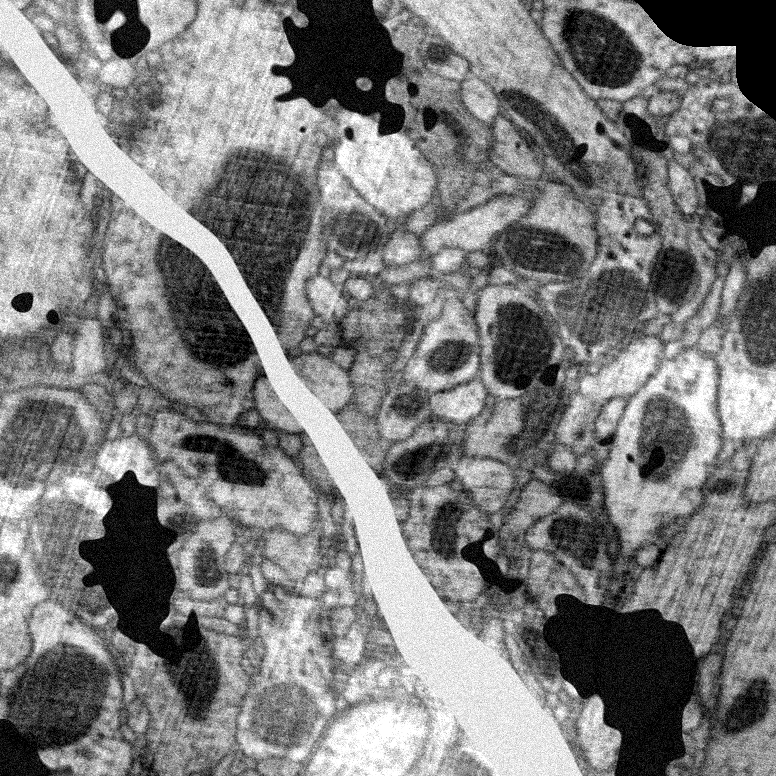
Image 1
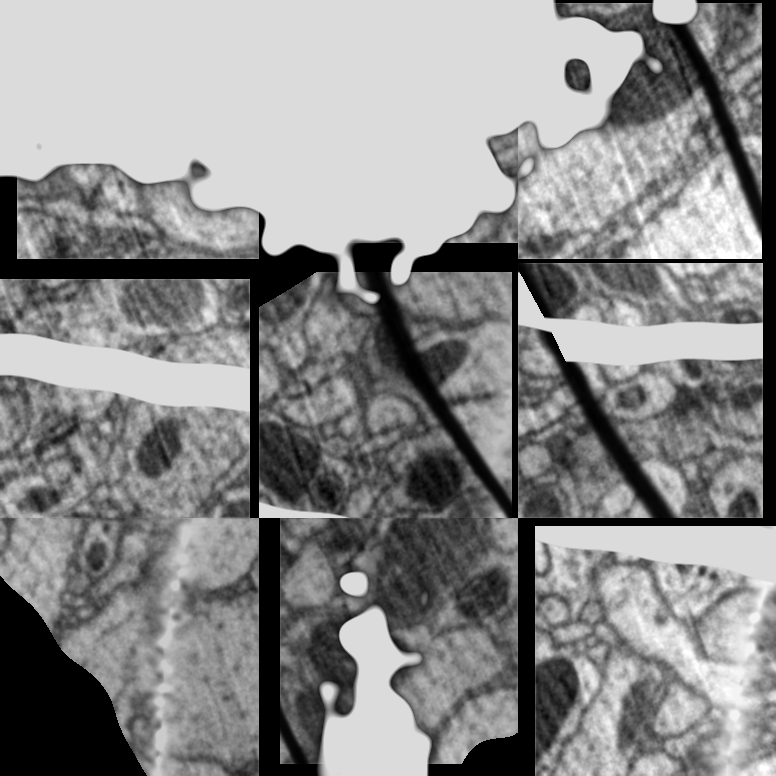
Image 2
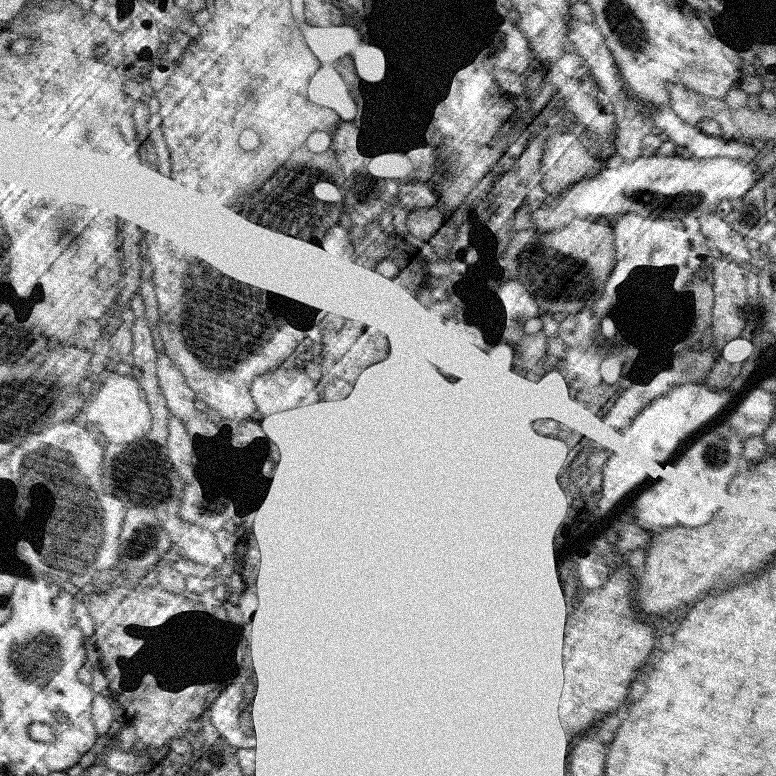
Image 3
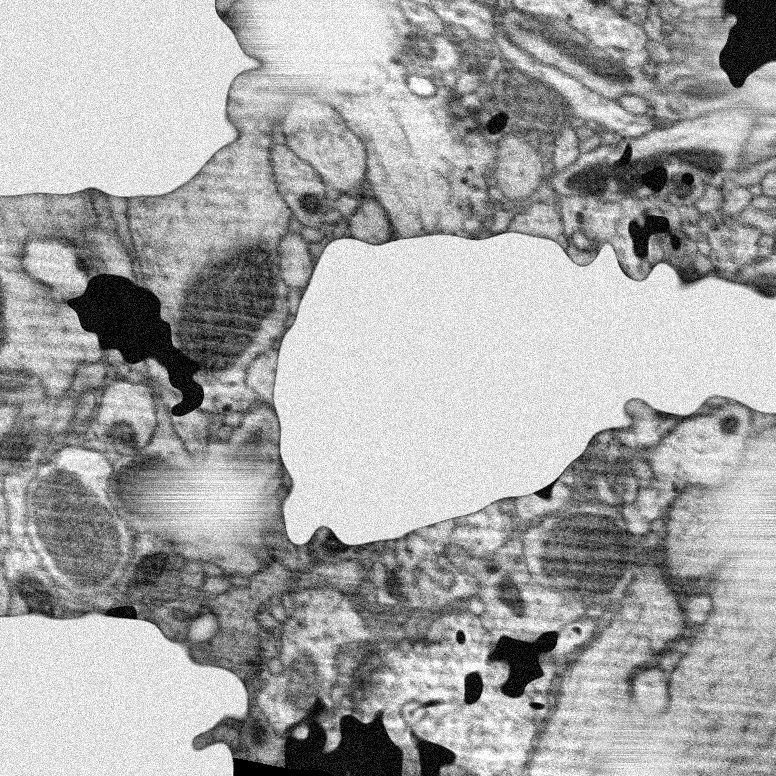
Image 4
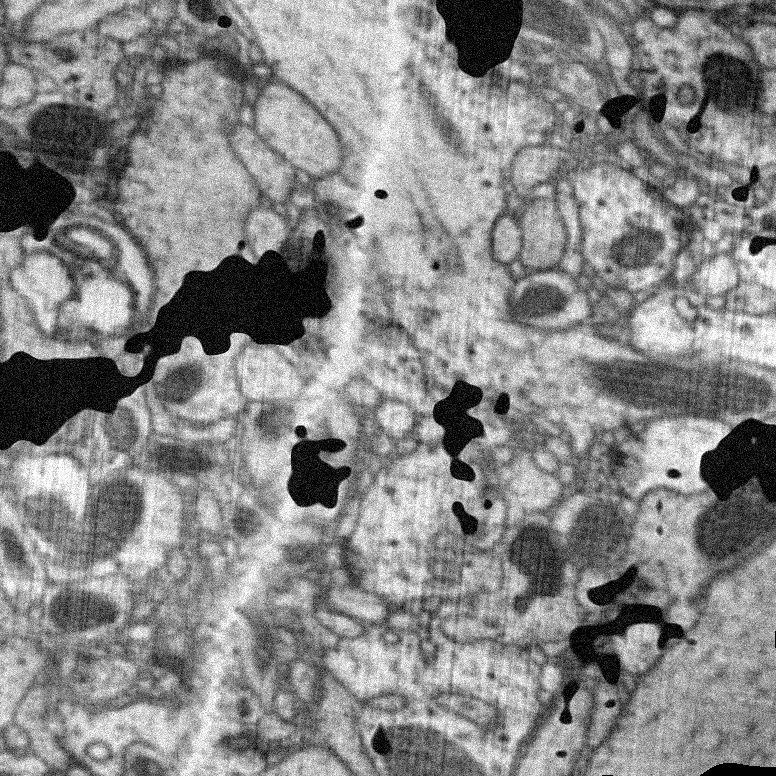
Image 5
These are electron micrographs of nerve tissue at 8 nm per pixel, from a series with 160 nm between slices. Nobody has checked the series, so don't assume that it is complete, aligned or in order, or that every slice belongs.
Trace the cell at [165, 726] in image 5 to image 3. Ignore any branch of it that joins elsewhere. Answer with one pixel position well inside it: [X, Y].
[28, 671]

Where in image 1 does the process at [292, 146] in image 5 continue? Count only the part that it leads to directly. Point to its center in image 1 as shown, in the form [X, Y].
[382, 162]

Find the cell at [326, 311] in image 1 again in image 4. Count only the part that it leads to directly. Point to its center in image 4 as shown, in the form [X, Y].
[298, 267]

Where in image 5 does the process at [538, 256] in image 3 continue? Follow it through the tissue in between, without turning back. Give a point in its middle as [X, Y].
[544, 238]

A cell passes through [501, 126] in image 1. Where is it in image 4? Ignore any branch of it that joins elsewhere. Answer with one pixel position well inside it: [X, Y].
[518, 170]

